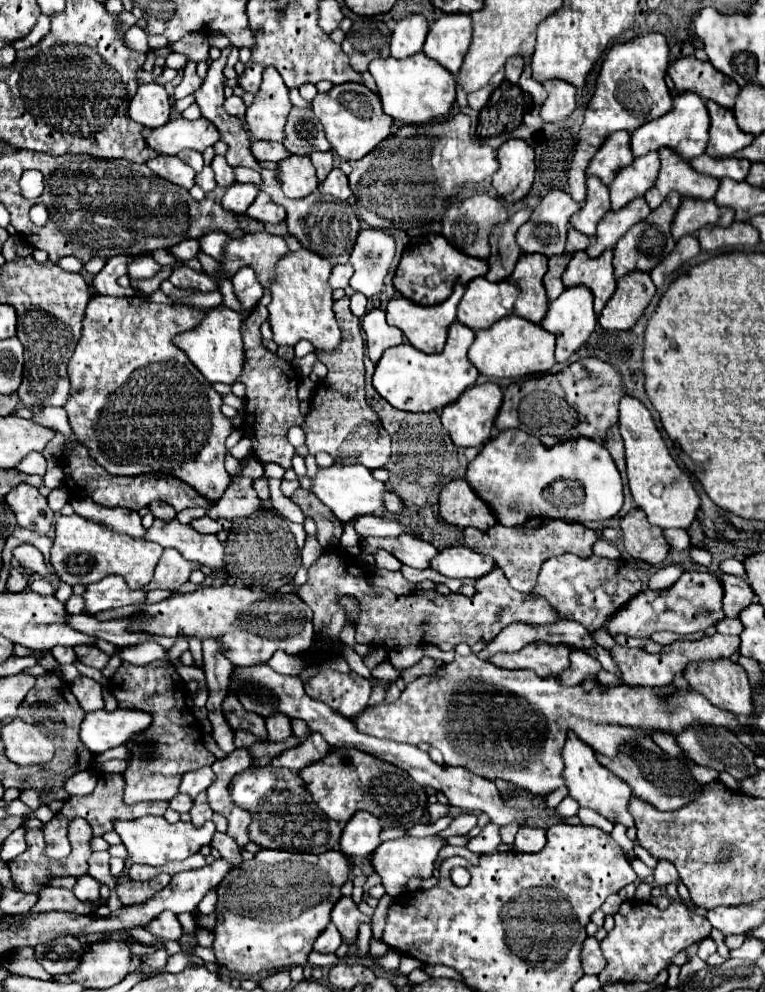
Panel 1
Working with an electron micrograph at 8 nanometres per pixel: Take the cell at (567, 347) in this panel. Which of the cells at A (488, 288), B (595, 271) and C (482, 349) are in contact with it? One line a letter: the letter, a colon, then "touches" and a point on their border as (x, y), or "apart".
A: touches (545, 313)
B: touches (590, 293)
C: touches (554, 342)

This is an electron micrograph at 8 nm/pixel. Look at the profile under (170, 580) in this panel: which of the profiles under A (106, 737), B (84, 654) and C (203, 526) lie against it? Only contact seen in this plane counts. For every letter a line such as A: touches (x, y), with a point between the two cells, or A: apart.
A: apart
B: apart
C: apart

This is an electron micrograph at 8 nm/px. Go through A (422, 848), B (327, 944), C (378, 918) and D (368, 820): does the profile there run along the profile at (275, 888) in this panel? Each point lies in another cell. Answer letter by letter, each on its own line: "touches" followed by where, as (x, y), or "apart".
A: apart
B: touches (319, 934)
C: apart
D: touches (344, 854)

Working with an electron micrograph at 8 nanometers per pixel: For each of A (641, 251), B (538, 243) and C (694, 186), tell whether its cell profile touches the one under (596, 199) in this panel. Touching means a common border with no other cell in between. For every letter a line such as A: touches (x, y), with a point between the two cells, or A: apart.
A: apart
B: touches (574, 214)
C: apart

